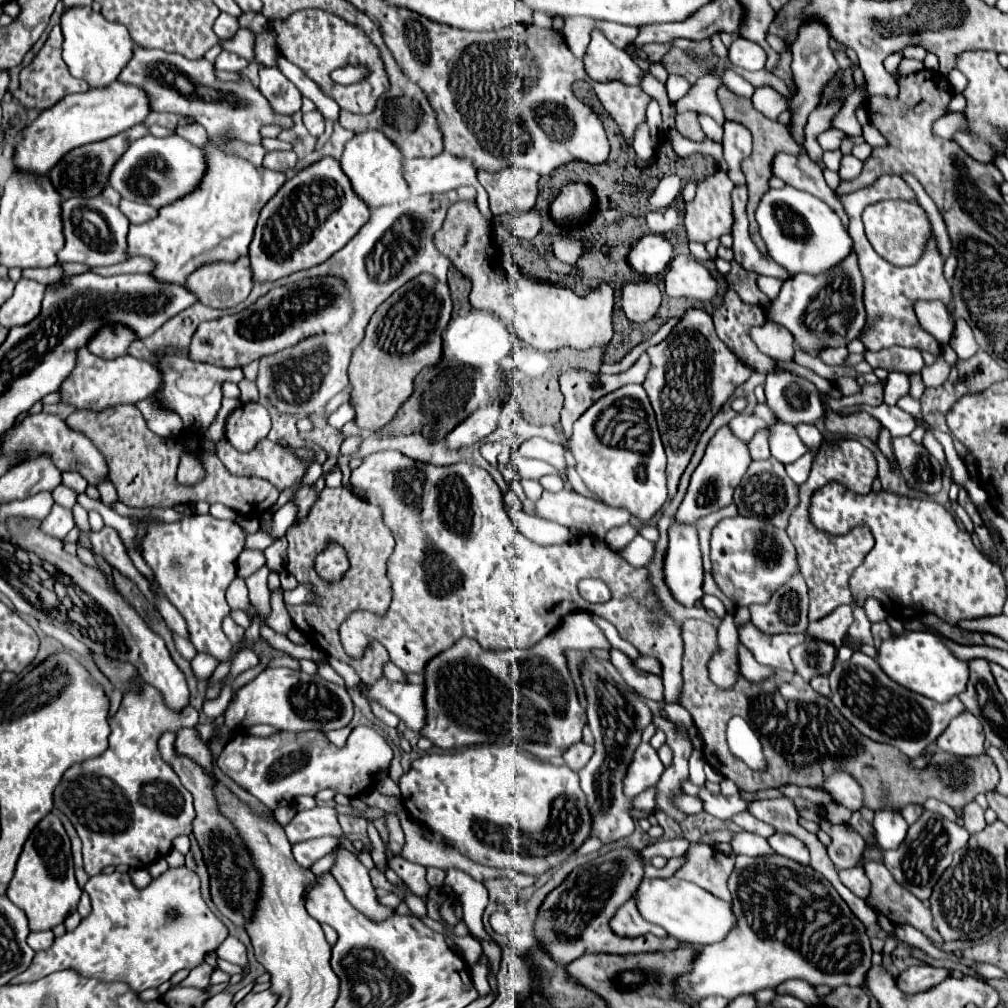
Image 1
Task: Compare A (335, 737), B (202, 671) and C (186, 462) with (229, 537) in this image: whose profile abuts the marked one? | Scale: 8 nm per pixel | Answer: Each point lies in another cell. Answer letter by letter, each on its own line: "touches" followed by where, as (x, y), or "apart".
A: apart
B: touches (209, 656)
C: apart

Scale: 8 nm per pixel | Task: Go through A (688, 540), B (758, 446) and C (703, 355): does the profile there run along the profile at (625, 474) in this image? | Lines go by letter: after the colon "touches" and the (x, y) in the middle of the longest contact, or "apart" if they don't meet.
A: apart
B: apart
C: touches (666, 458)

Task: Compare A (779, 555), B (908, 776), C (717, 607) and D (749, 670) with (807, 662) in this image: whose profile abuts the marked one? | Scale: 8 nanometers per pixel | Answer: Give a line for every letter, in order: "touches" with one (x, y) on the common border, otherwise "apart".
A: apart
B: touches (800, 676)
C: apart
D: apart

